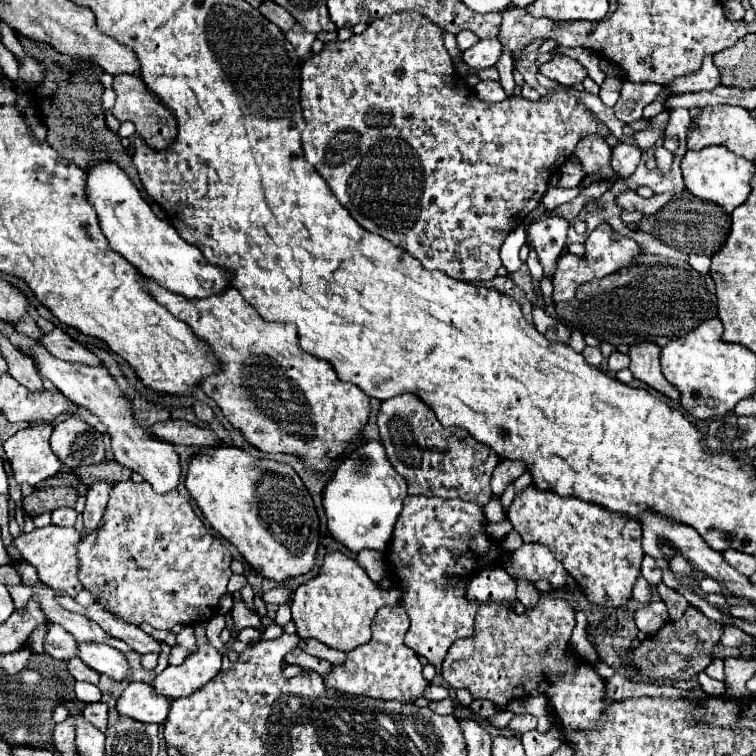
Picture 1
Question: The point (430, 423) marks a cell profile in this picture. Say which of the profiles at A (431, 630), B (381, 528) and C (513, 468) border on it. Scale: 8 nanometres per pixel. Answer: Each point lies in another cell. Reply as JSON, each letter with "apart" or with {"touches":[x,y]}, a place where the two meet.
{"A":{"touches":[446,498]},"B":{"touches":[394,466]},"C":{"touches":[491,475]}}

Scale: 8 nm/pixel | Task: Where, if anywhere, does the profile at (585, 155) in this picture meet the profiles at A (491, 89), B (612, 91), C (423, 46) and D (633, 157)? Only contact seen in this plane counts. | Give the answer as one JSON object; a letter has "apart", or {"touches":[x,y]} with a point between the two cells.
{"A":"apart","B":"apart","C":{"touches":[586,135]},"D":{"touches":[609,161]}}

